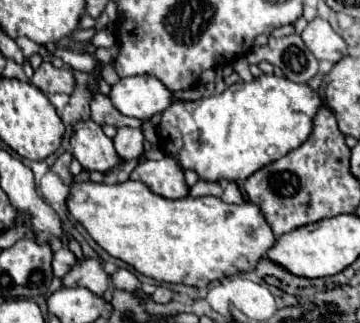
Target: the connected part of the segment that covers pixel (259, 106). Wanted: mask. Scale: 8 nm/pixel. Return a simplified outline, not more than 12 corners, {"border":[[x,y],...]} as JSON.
{"border":[[261,75],[175,101],[167,155],[245,181],[307,141],[321,97]]}

